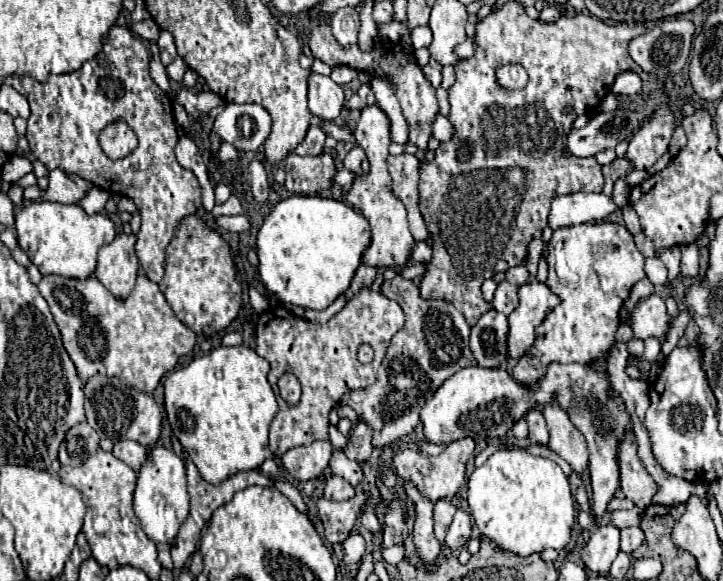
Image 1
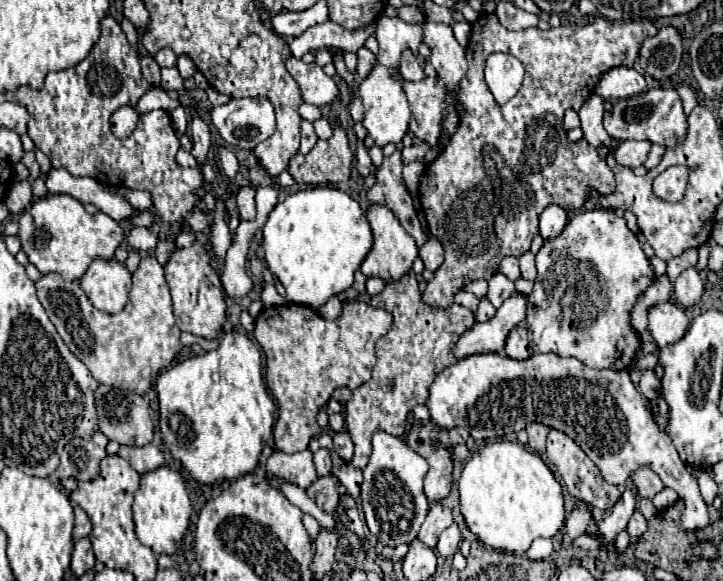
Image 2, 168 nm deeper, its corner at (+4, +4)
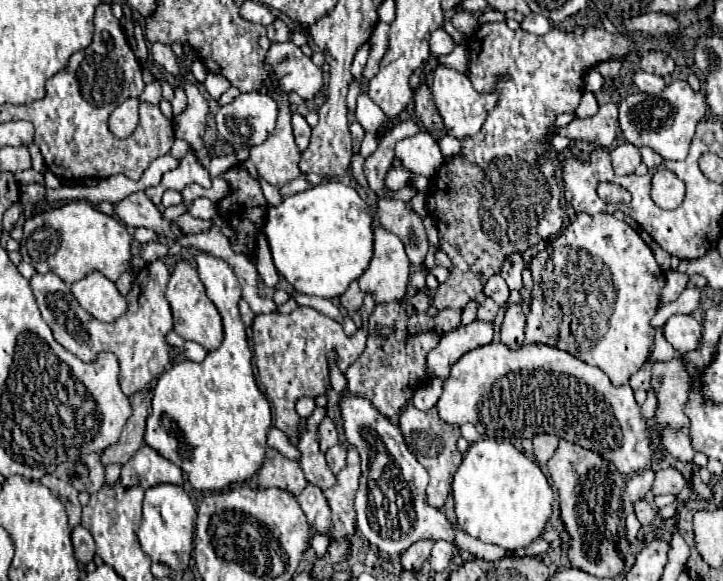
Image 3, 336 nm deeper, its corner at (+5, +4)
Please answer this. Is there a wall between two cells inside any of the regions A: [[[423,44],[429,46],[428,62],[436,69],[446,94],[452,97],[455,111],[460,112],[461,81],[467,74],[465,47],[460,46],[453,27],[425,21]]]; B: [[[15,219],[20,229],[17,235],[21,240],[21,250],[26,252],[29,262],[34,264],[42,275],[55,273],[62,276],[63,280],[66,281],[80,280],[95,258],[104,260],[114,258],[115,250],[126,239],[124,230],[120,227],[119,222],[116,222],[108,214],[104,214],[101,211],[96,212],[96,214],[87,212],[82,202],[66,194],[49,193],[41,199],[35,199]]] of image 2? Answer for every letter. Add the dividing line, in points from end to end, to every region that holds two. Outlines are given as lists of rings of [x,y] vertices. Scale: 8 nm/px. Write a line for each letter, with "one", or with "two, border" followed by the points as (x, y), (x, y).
A: one
B: one

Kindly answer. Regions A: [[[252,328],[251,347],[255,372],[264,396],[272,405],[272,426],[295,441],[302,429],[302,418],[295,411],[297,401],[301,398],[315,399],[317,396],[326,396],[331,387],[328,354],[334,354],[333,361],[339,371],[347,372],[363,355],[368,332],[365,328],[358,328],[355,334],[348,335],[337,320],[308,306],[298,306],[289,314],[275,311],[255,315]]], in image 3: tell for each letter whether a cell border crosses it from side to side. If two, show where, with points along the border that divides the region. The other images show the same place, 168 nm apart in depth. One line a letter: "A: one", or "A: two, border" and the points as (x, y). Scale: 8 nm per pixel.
A: one

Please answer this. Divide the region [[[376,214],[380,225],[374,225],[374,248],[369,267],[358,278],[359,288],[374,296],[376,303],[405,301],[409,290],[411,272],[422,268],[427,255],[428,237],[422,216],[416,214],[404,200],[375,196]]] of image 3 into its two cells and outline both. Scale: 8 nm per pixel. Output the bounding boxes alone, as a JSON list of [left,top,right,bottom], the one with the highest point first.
[[374,196,428,268],[358,225,412,303]]

